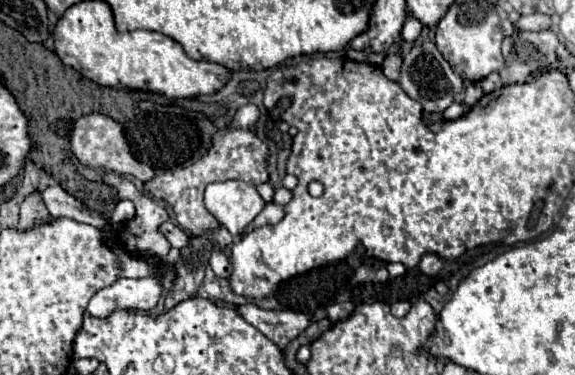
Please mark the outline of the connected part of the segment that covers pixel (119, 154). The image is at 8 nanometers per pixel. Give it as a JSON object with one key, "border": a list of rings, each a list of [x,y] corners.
{"border":[[[88,114],[76,120],[74,130],[72,130],[72,138],[70,138],[70,146],[72,152],[76,154],[76,158],[84,164],[88,164],[90,168],[96,170],[110,170],[110,172],[118,172],[118,174],[132,174],[144,182],[152,180],[155,171],[146,164],[140,164],[128,150],[128,142],[122,134],[122,128],[118,122],[114,122],[112,118],[104,116],[104,114]]]}

